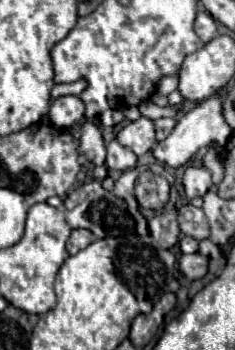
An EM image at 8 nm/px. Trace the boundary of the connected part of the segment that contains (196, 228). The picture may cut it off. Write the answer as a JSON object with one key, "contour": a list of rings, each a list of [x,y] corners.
{"contour":[[[182,205],[178,209],[178,213],[180,213],[178,223],[180,223],[182,233],[194,237],[196,241],[202,241],[202,239],[208,239],[210,237],[208,221],[206,221],[202,209],[196,209],[194,205]]]}

